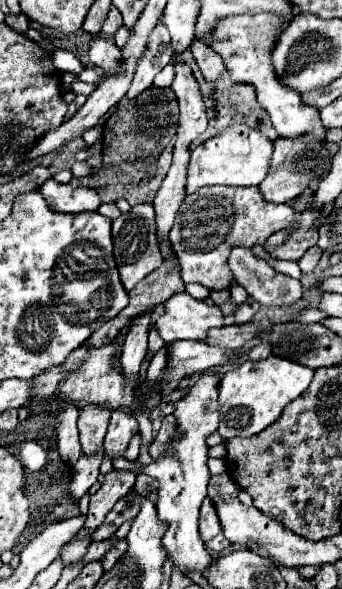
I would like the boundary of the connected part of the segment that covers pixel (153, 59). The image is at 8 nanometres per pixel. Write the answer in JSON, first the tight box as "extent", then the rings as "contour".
{"extent":[127,19,173,97],"contour":[[[159,19],[157,29],[149,35],[147,49],[143,57],[137,63],[135,77],[131,81],[131,87],[127,91],[127,97],[139,97],[145,89],[153,85],[155,75],[173,59],[173,47],[171,47],[171,35],[165,29],[163,21]]]}

